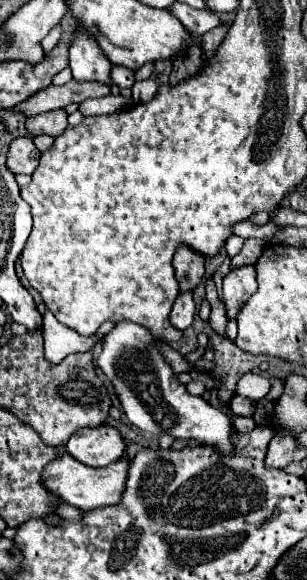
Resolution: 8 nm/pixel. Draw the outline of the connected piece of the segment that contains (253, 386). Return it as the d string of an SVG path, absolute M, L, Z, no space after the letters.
M246 373L240 381L238 381L238 395L244 395L252 401L260 401L268 391L270 391L272 383L268 377L264 375L256 375L256 373Z

